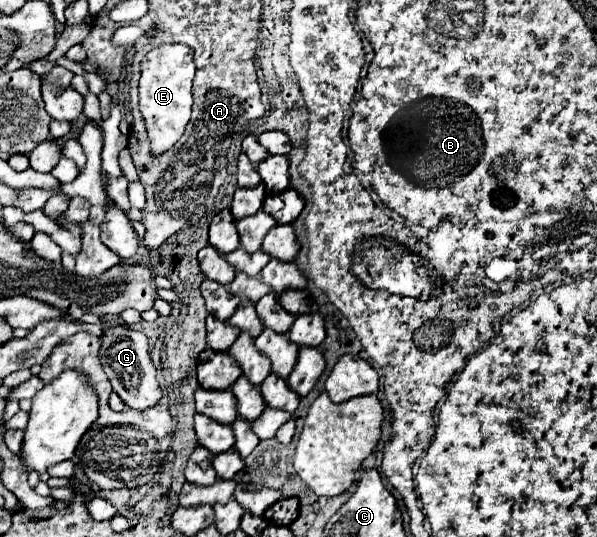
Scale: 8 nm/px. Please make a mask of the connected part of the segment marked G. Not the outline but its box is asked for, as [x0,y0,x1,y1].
[98,324,160,410]

